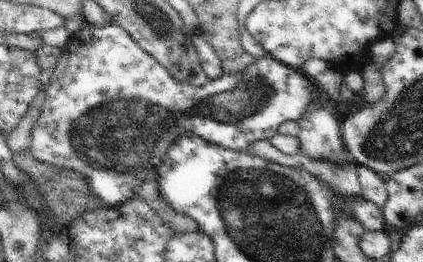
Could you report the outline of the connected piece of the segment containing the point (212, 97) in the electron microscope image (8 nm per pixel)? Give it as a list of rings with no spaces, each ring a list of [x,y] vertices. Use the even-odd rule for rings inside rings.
[[[85,24],[73,32],[61,50],[40,117],[31,133],[30,149],[40,163],[80,173],[88,181],[92,194],[108,208],[126,203],[142,183],[156,181],[168,147],[186,133],[198,135],[208,143],[246,152],[255,141],[271,140],[284,121],[302,119],[312,103],[326,105],[328,101],[327,95],[304,72],[270,57],[259,58],[240,73],[223,73],[202,87],[178,83],[117,24],[101,28]]]

